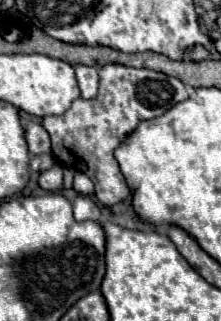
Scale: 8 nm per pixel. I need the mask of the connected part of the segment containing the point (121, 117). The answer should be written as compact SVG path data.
M106 64L100 68L100 90L94 100L78 98L62 116L46 116L42 126L50 134L54 158L60 164L84 172L94 182L96 200L112 206L130 196L130 188L114 158L114 150L138 128L140 122L166 114L188 96L186 86L164 72Z

